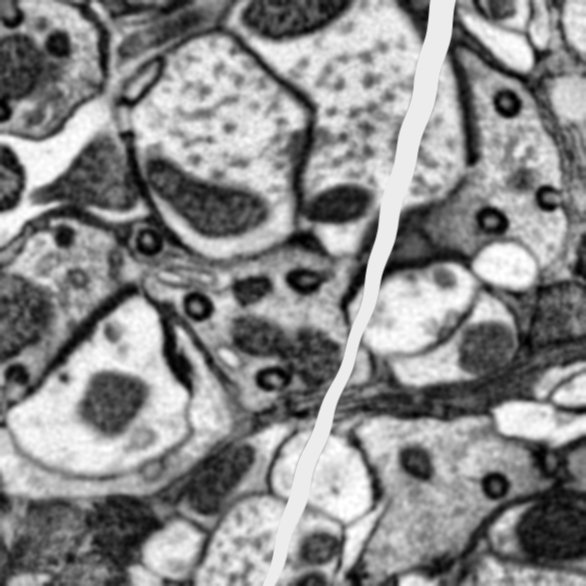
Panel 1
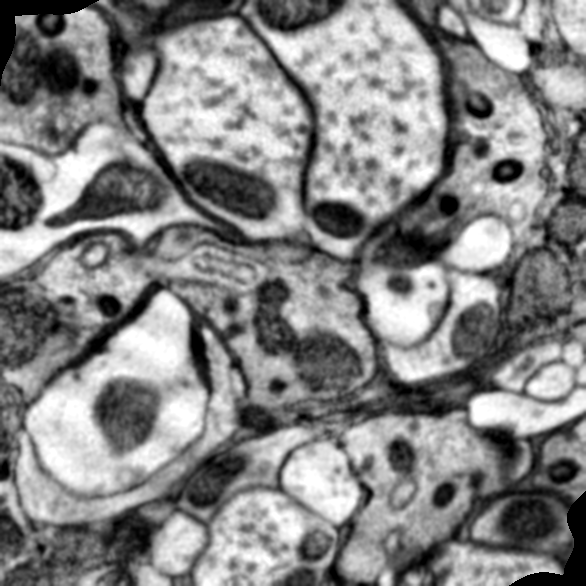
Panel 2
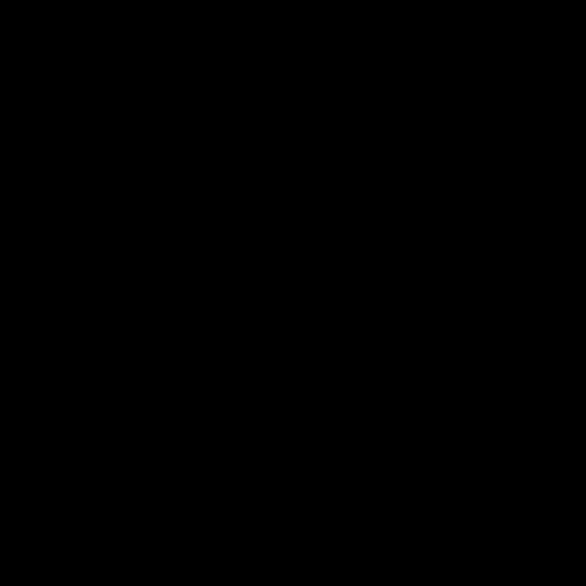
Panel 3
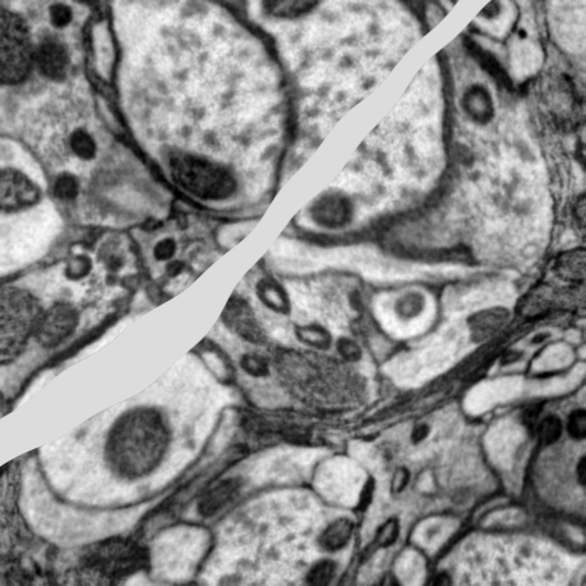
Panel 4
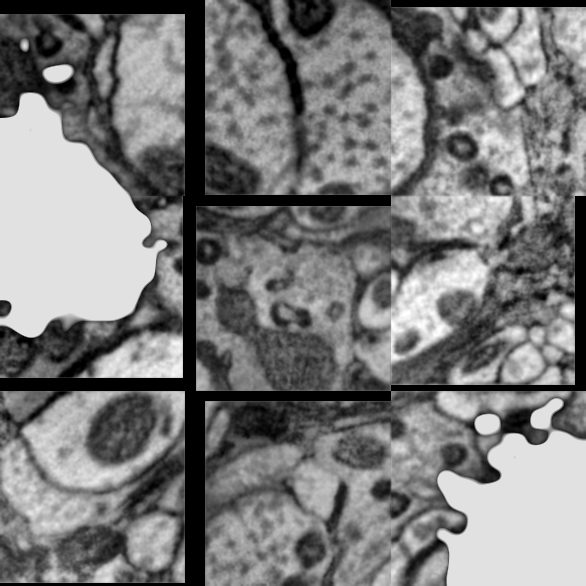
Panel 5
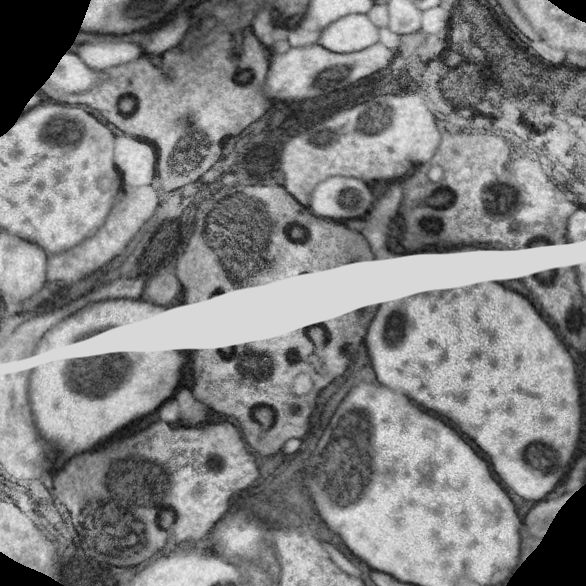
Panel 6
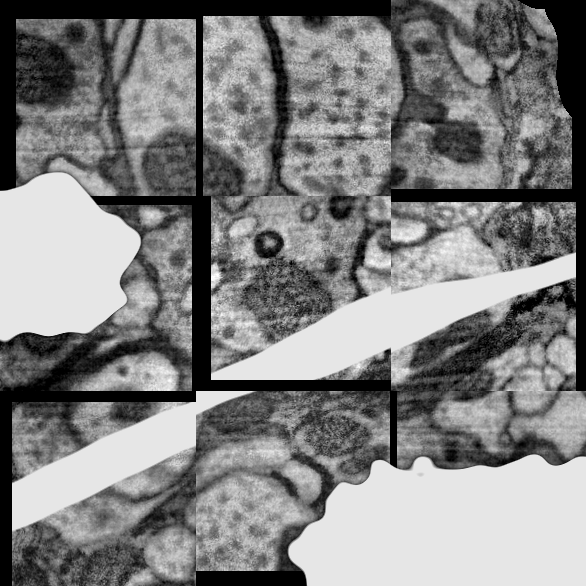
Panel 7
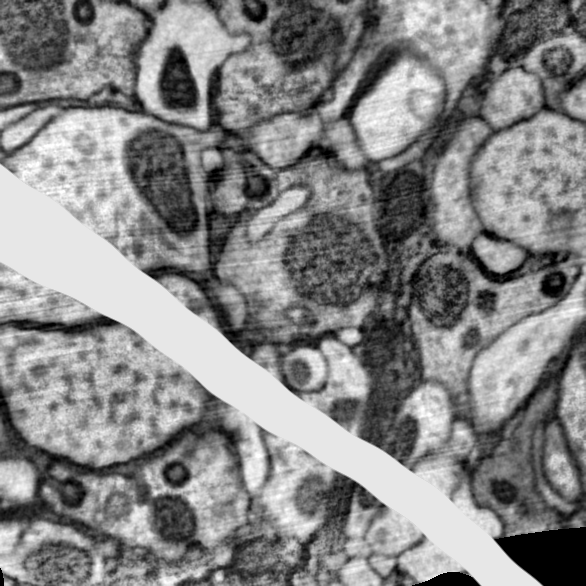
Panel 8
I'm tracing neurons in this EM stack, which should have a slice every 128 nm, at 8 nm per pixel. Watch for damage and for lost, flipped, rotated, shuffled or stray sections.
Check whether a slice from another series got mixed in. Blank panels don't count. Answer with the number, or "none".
none

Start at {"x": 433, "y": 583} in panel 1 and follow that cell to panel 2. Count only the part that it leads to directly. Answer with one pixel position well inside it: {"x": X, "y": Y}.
{"x": 386, "y": 583}

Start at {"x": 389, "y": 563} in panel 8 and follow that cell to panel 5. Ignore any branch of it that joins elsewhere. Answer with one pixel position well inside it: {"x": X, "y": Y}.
{"x": 552, "y": 354}

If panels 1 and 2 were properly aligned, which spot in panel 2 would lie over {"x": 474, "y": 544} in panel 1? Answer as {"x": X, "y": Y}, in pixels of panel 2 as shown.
{"x": 454, "y": 541}

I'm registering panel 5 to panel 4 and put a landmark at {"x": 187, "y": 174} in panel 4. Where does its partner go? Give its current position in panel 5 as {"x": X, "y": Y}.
{"x": 211, "y": 174}

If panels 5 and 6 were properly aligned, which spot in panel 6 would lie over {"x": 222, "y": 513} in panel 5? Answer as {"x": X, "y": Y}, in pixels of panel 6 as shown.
{"x": 68, "y": 233}

